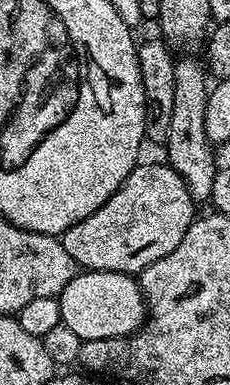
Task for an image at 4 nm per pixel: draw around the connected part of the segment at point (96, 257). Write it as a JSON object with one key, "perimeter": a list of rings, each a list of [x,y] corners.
{"perimeter":[[[138,162],[119,189],[91,217],[71,225],[60,236],[63,249],[75,257],[78,268],[87,271],[140,273],[144,267],[167,257],[183,233],[193,224],[195,201],[174,167]]]}

